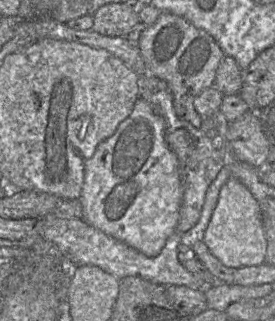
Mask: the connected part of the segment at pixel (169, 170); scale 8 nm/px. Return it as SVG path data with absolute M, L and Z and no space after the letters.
M139 97L131 114L119 124L112 136L99 143L93 156L85 163L84 183L79 197L82 219L147 257L155 257L167 238L176 231L182 195L178 159L166 143L164 120L147 101Z

